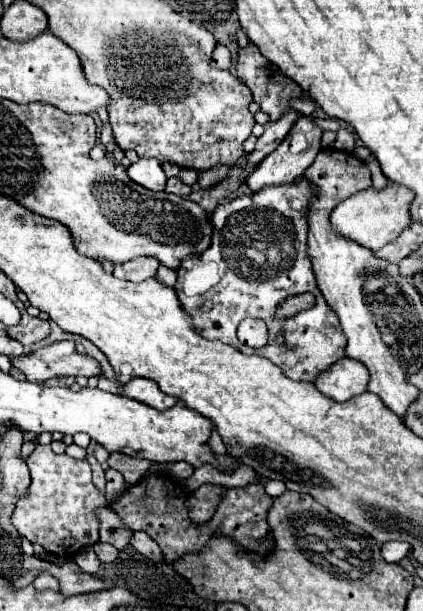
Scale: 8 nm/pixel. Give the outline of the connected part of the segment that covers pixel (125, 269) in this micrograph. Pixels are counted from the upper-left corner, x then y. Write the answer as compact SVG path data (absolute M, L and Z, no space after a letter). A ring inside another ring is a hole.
M143 256L143 258L135 258L135 260L129 260L121 266L115 266L113 274L117 278L123 278L123 280L131 280L131 282L143 282L145 278L151 278L155 276L155 270L159 268L159 262L155 258L149 258L149 256Z

